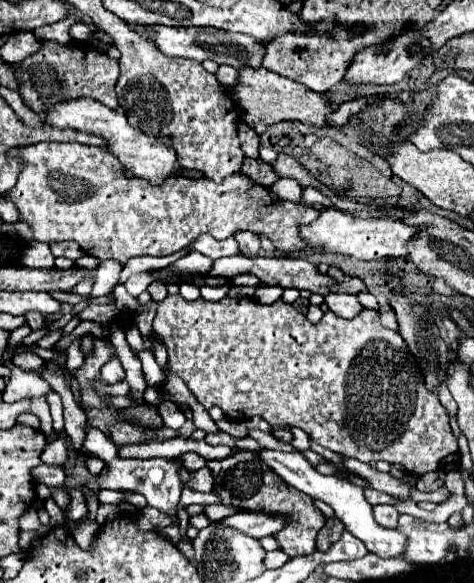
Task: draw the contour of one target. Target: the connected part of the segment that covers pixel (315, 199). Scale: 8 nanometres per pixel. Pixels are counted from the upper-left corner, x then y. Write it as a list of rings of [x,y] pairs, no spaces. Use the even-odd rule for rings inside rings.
[[[305,187],[303,189],[303,203],[305,205],[313,205],[313,203],[321,203],[321,205],[326,205],[327,207],[331,207],[333,209],[337,209],[332,202],[319,191],[319,189],[315,189],[315,187]]]

